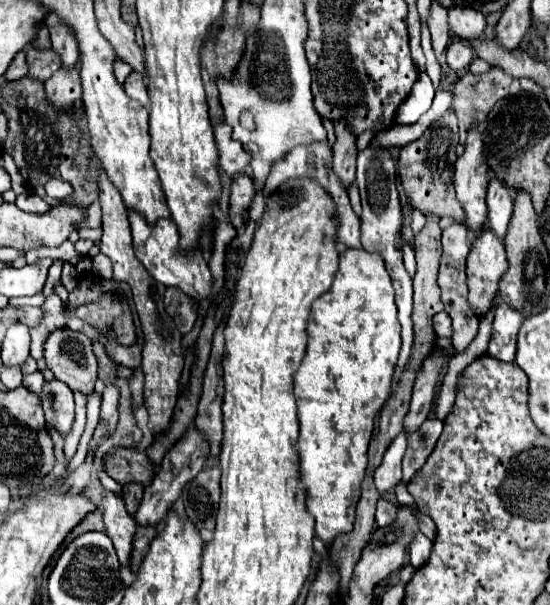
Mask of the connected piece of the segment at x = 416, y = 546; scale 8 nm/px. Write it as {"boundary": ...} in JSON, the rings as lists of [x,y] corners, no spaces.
{"boundary":[[[418,533],[416,541],[412,541],[412,545],[410,545],[410,563],[414,569],[422,567],[422,563],[430,555],[430,549],[432,549],[432,541],[424,533]]]}

